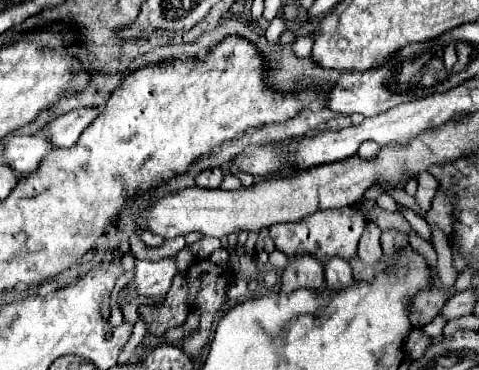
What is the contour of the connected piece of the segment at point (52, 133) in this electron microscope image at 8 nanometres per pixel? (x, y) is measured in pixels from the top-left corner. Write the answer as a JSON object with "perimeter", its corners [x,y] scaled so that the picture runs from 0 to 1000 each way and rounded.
{"perimeter":[[[161,292],[161,297],[148,297],[136,314],[115,319],[98,341],[102,378],[119,400],[148,400],[165,378],[169,357],[182,346],[182,335],[190,335],[203,314],[207,314],[203,292]]]}

